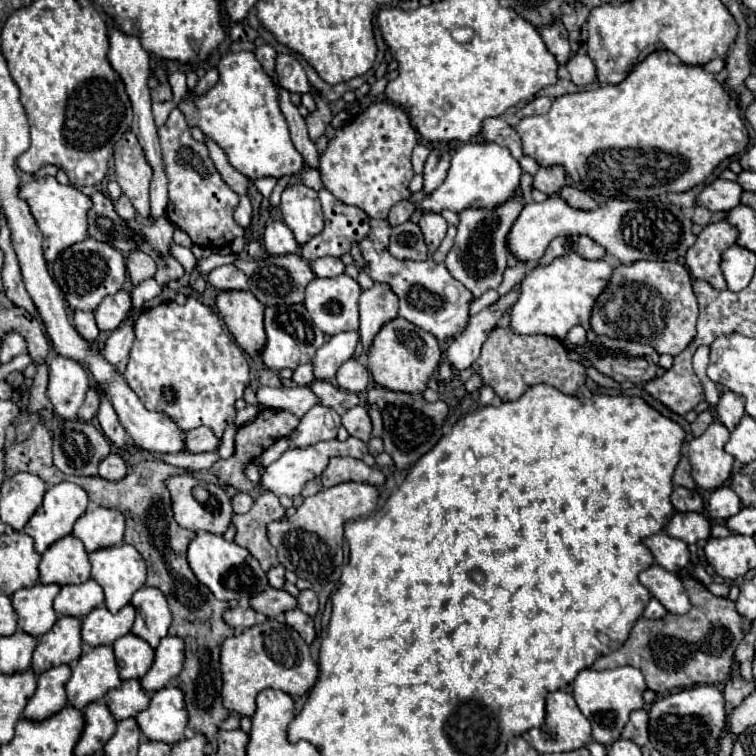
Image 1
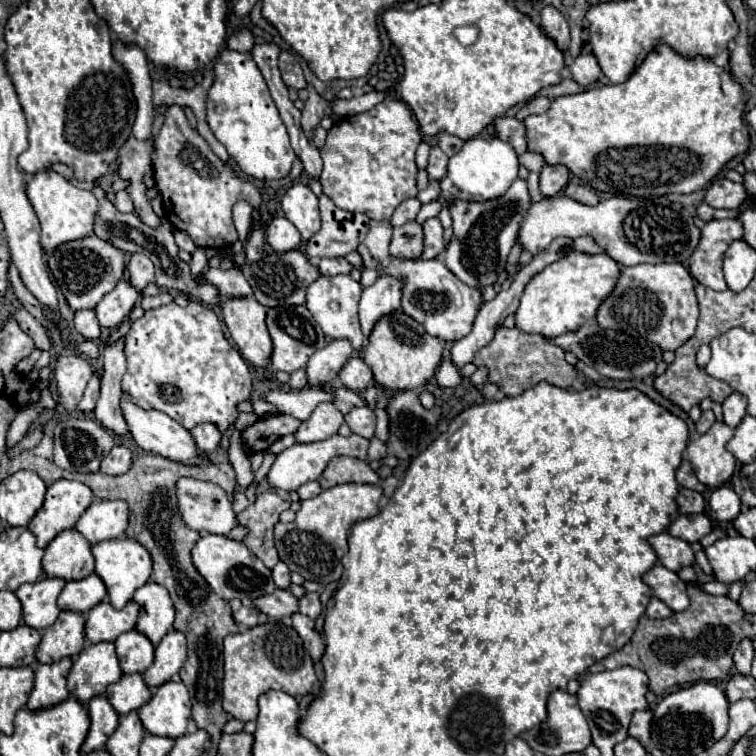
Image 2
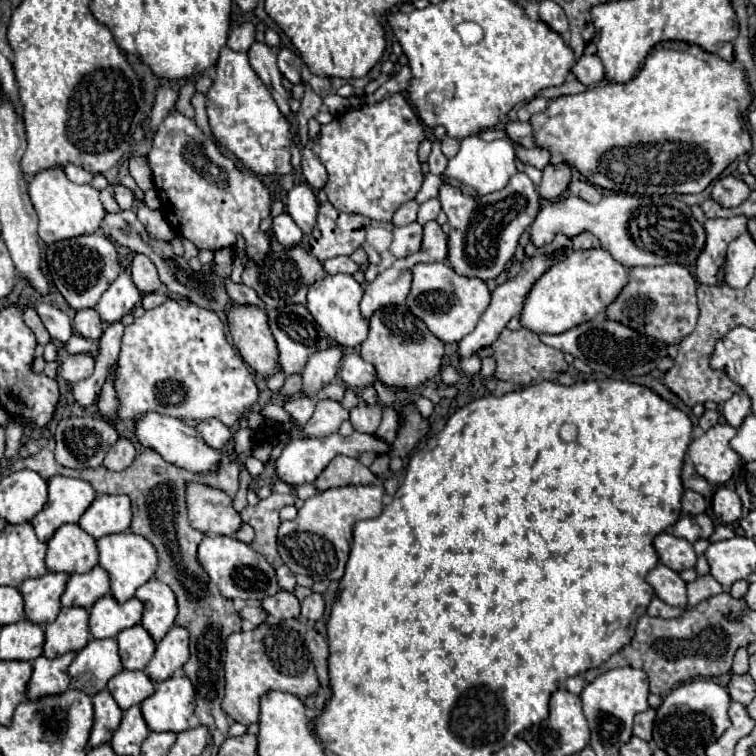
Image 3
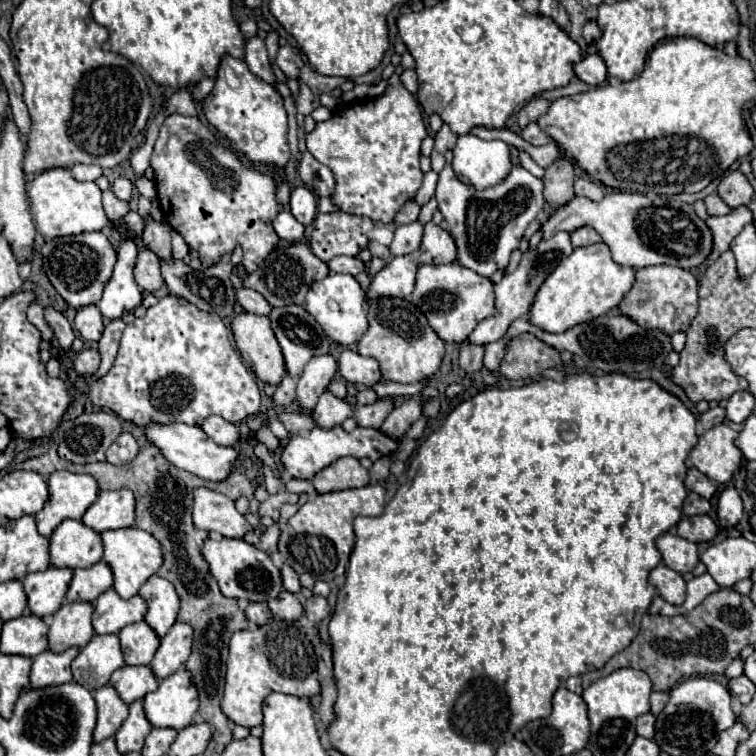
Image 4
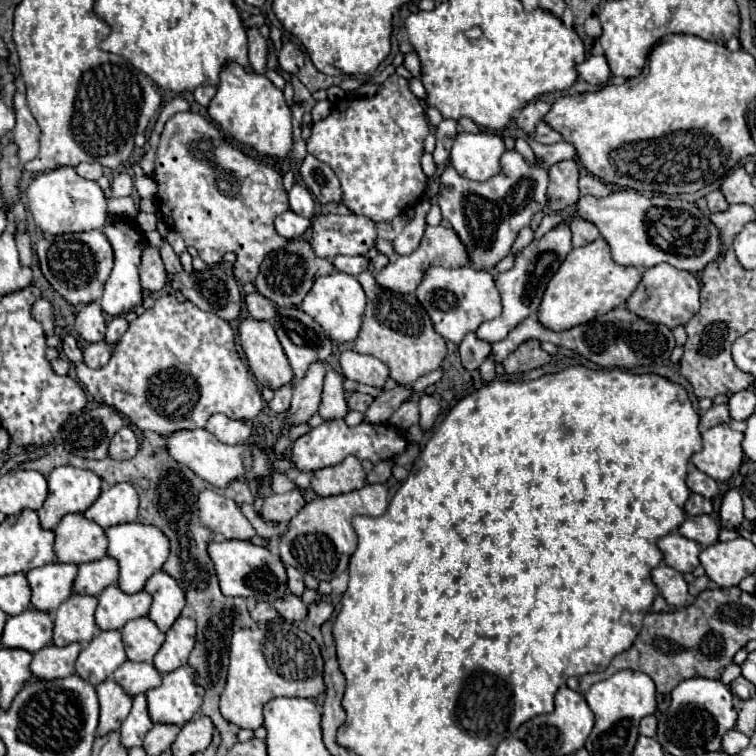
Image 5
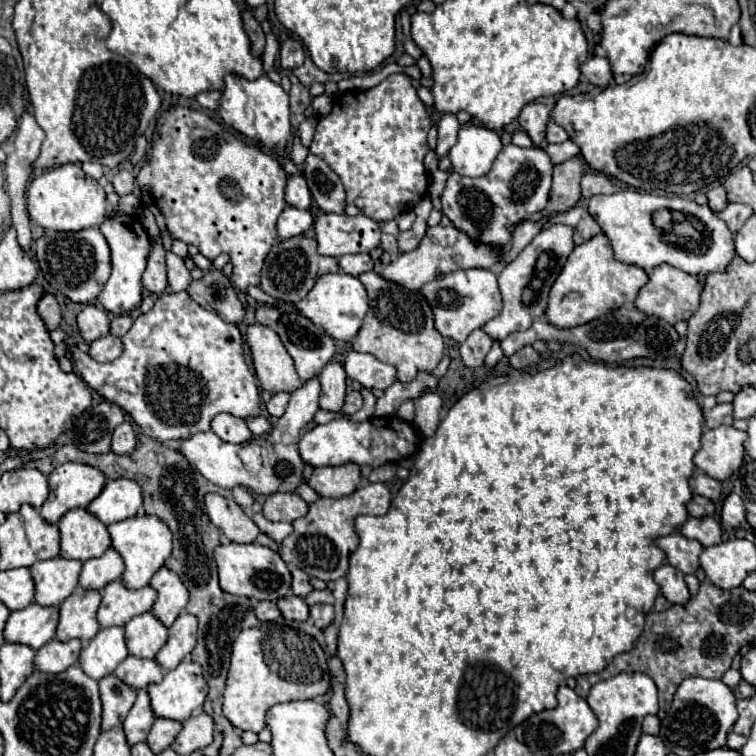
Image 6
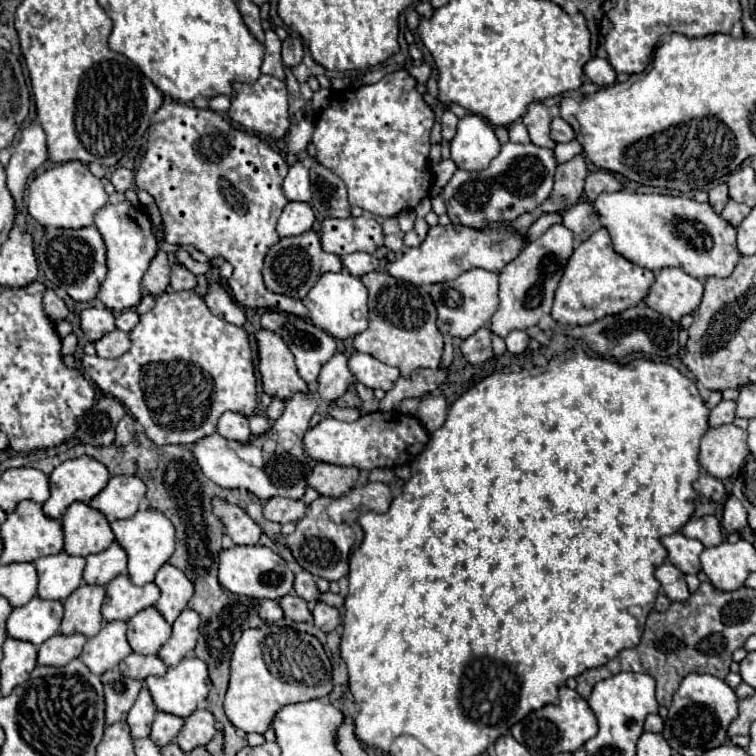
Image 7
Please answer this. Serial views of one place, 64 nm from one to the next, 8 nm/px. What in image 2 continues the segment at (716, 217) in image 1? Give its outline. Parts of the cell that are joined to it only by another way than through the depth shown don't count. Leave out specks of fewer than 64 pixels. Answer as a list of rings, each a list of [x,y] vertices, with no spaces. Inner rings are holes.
[[[704,202],[696,208],[698,218],[702,218],[704,222],[708,222],[708,220],[718,220],[718,218],[736,218],[738,212],[740,212],[740,210],[714,210],[712,206],[708,206],[708,204],[704,204]]]

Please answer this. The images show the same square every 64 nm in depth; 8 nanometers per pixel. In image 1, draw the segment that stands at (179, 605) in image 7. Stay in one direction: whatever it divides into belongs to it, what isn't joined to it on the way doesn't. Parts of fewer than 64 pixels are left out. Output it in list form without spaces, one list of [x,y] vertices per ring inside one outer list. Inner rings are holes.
[[[142,586],[132,596],[130,604],[136,608],[136,622],[132,626],[132,634],[140,636],[152,648],[156,648],[158,642],[168,634],[172,622],[172,614],[168,612],[164,594],[156,588]]]

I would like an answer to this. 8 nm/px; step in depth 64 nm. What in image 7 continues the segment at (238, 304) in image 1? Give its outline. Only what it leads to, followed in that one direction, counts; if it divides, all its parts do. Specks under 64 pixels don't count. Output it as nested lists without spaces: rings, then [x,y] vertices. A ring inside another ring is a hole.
[[[258,330],[254,334],[258,344],[258,370],[262,376],[262,388],[272,398],[288,400],[296,392],[306,392],[308,386],[300,380],[292,352],[276,332]]]

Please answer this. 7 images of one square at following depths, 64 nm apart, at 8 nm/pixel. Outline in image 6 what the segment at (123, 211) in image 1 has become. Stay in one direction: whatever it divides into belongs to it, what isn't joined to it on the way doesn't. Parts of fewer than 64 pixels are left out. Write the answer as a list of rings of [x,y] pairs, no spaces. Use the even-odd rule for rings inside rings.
[[[120,170],[114,178],[112,178],[112,186],[114,186],[114,192],[118,196],[124,196],[124,194],[130,194],[134,190],[134,174],[128,172],[128,170]]]

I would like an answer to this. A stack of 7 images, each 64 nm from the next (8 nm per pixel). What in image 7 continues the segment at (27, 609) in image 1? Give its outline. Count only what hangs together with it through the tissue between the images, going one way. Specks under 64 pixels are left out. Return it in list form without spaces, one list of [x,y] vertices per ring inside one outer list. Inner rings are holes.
[[[66,552],[36,560],[38,596],[44,600],[66,600],[78,586],[82,586],[84,564],[84,558],[68,556]]]

